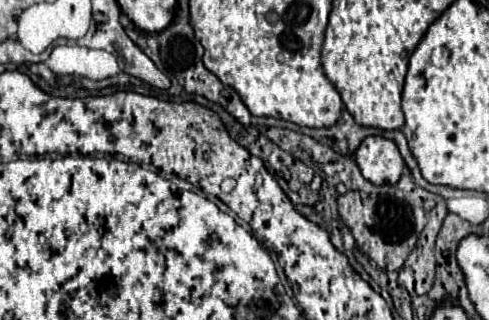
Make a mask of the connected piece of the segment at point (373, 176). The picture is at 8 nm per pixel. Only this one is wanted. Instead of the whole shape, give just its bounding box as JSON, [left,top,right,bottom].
[354,135,404,185]

